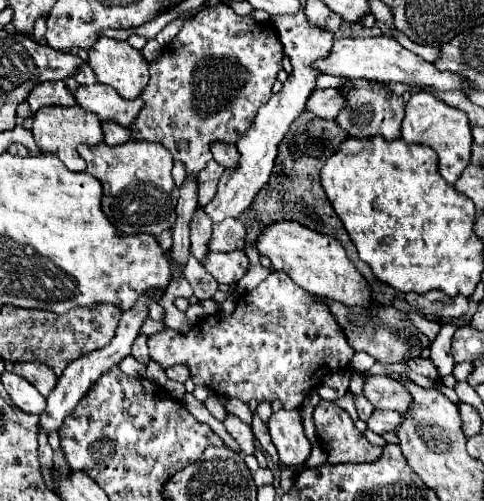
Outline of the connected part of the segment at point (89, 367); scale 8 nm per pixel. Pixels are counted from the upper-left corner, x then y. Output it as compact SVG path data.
M139 302L139 306L133 306L129 312L123 312L121 320L119 320L119 328L113 336L113 340L105 346L105 348L99 348L83 358L77 358L75 362L71 362L71 366L67 366L67 370L63 372L63 376L59 378L55 390L47 396L47 408L43 410L41 414L41 428L51 434L51 432L57 432L61 428L61 424L65 422L65 418L71 414L71 410L77 406L79 398L89 390L89 386L103 374L107 372L111 366L119 364L125 356L129 356L131 352L131 346L133 346L133 340L139 336L139 328L143 324L143 320L147 318L147 308L143 306L143 302Z

